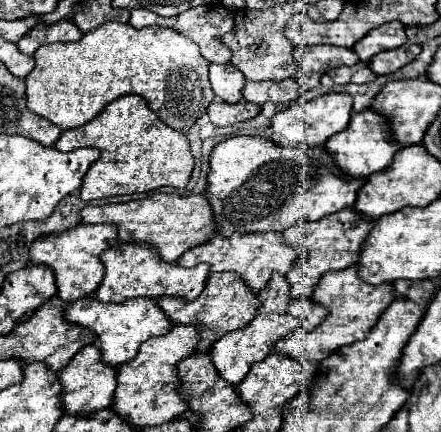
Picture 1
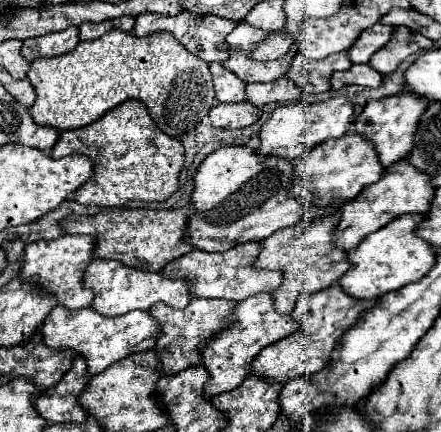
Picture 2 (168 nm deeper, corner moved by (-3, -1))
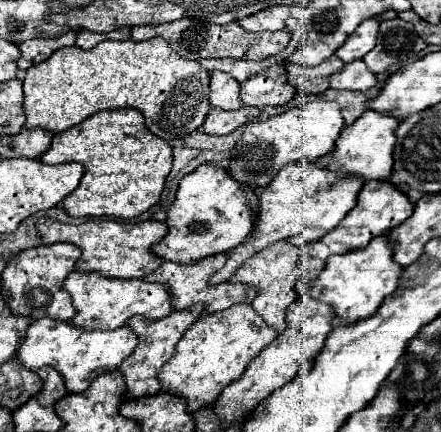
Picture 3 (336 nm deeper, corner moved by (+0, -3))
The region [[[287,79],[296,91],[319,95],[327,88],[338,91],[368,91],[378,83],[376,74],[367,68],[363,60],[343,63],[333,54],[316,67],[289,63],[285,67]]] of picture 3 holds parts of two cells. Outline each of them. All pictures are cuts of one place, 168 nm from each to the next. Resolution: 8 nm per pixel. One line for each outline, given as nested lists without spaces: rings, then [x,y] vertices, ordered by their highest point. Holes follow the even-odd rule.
[[[333,54],[316,67],[307,67],[289,63],[286,69],[287,79],[296,91],[319,95],[329,88],[329,77],[343,70],[344,65],[337,55]]]
[[[356,60],[329,77],[329,88],[338,91],[368,91],[378,83],[377,80],[376,74],[367,68],[363,60]]]

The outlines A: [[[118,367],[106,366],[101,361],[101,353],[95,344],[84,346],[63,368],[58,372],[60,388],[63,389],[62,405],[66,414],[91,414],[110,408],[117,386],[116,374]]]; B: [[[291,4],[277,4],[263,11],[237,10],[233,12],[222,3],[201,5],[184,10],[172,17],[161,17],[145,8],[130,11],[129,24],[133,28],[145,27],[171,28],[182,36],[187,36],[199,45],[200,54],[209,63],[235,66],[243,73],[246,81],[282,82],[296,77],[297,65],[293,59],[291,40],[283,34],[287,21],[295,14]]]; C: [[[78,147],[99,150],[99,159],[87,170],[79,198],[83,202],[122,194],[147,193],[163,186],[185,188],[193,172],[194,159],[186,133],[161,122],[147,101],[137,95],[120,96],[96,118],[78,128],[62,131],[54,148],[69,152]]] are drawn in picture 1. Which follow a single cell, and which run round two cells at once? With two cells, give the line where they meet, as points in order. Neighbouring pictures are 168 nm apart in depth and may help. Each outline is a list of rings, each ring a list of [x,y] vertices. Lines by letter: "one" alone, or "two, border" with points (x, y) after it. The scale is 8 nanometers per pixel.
A: one
B: two, border (234, 12), (233, 26), (221, 39), (222, 43), (231, 53), (230, 62)
C: one

